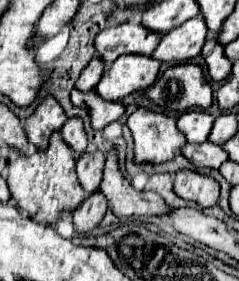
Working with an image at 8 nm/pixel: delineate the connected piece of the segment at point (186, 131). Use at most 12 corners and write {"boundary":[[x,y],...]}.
{"boundary":[[201,109],[177,117],[187,143],[205,143],[213,115]]}

